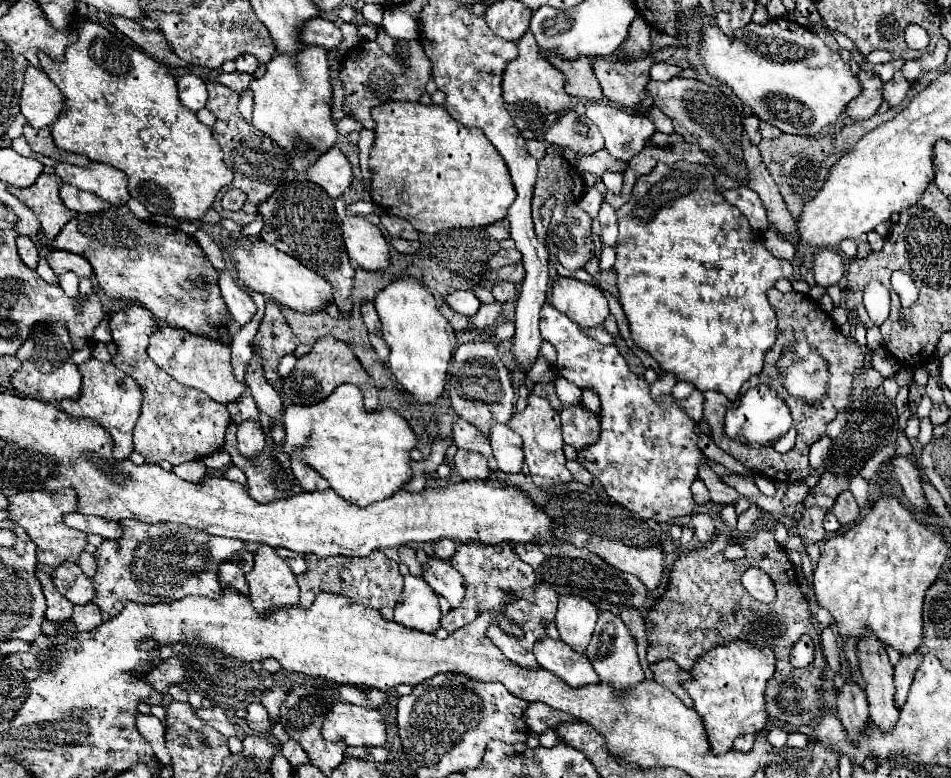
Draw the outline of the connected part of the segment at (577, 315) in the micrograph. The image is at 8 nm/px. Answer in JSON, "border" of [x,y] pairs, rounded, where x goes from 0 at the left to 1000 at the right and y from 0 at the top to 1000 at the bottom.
{"border":[[[587,357],[580,365],[580,391],[612,422],[629,419],[641,404],[633,375],[604,357]]]}

